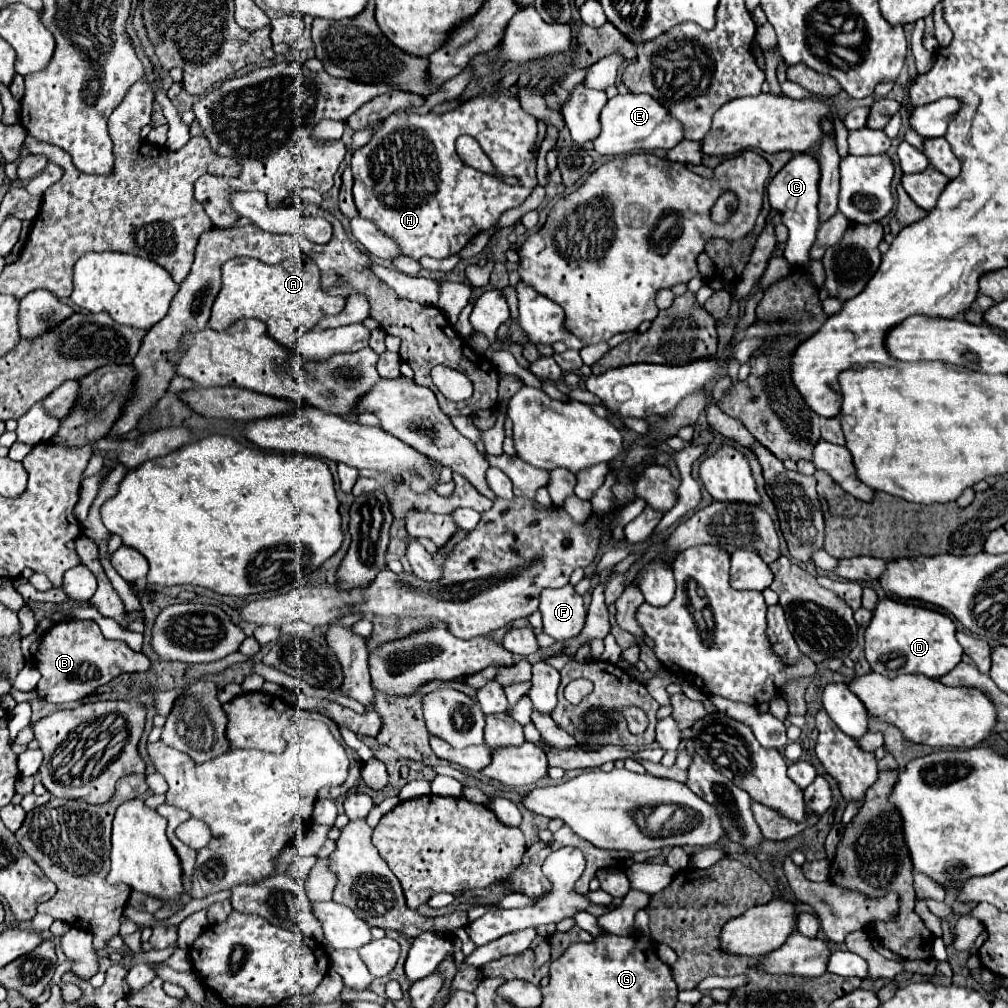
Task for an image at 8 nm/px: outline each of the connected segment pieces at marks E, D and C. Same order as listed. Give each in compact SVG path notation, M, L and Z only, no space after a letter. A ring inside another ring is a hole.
M617 94L605 104L601 112L601 126L603 130L599 138L593 142L593 146L599 154L609 154L609 156L651 152L651 150L671 150L685 138L681 122L671 118L665 106L661 106L649 94L627 94L627 96Z
M883 598L877 602L873 620L865 632L865 656L871 670L883 676L923 674L939 680L961 662L963 648L959 646L955 632L957 628L947 614L923 606L903 604L893 598Z
M797 154L791 158L791 162L785 164L785 168L767 186L769 204L777 212L781 212L781 222L789 230L789 240L785 244L785 258L793 266L805 266L809 262L811 242L815 242L815 232L819 228L819 210L817 210L819 176L821 174L819 174L817 160L809 154Z

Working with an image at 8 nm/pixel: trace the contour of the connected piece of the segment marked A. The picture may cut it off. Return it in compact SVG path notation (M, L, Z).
M233 258L229 262L223 264L223 288L213 304L211 310L211 320L209 320L209 328L213 330L227 330L231 324L235 324L241 318L259 318L267 324L269 328L269 336L273 340L277 340L281 346L295 350L299 338L309 332L311 328L317 326L317 322L327 316L327 314L341 314L343 306L345 306L345 296L331 296L321 288L321 270L319 266L311 260L311 258L303 258L303 260L287 260L275 266L263 264L259 260L253 258Z

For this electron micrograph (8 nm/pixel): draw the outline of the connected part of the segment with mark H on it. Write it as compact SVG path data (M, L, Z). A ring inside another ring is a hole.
M491 94L491 96L477 96L461 104L445 114L415 114L407 110L393 112L373 134L371 142L359 148L351 158L351 170L355 178L353 198L361 218L367 218L381 226L385 234L391 234L397 244L401 246L403 254L419 260L423 256L433 258L447 258L459 254L473 236L483 230L489 230L497 224L499 216L509 210L517 208L525 202L525 198L537 186L535 178L535 150L537 150L537 120L535 116L527 114L517 96L511 94ZM459 136L473 136L483 152L491 158L493 166L501 176L515 176L517 184L503 184L497 176L483 174L471 166L467 166L455 150L455 140Z

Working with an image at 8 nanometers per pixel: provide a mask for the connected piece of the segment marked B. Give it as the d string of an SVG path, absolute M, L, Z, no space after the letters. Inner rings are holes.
M71 620L53 624L43 636L33 656L35 668L41 672L37 692L51 704L69 704L93 694L99 686L109 684L121 674L147 672L151 660L145 654L133 652L123 640L109 640L101 634L93 620Z

